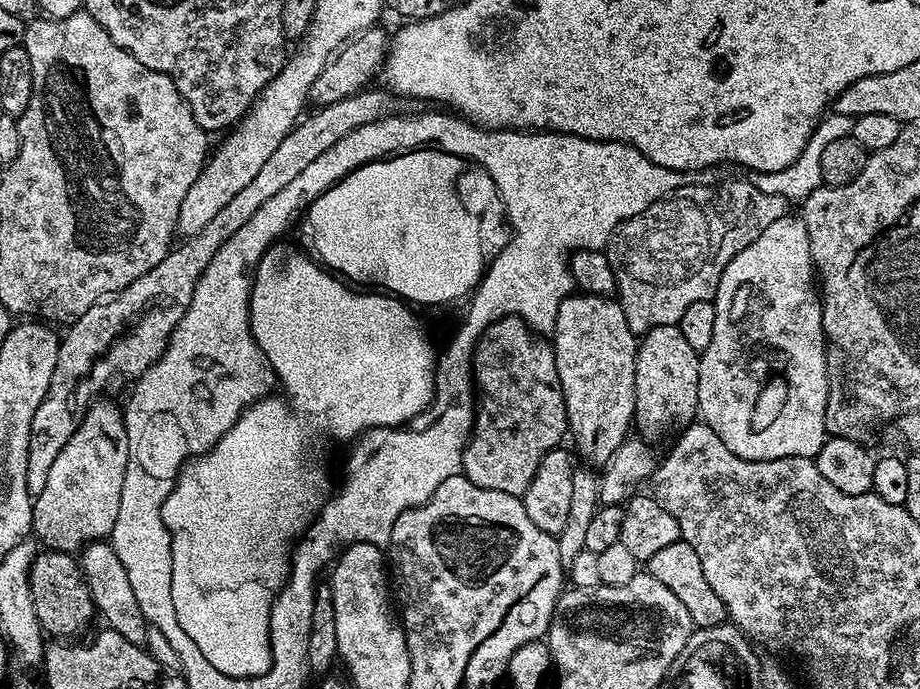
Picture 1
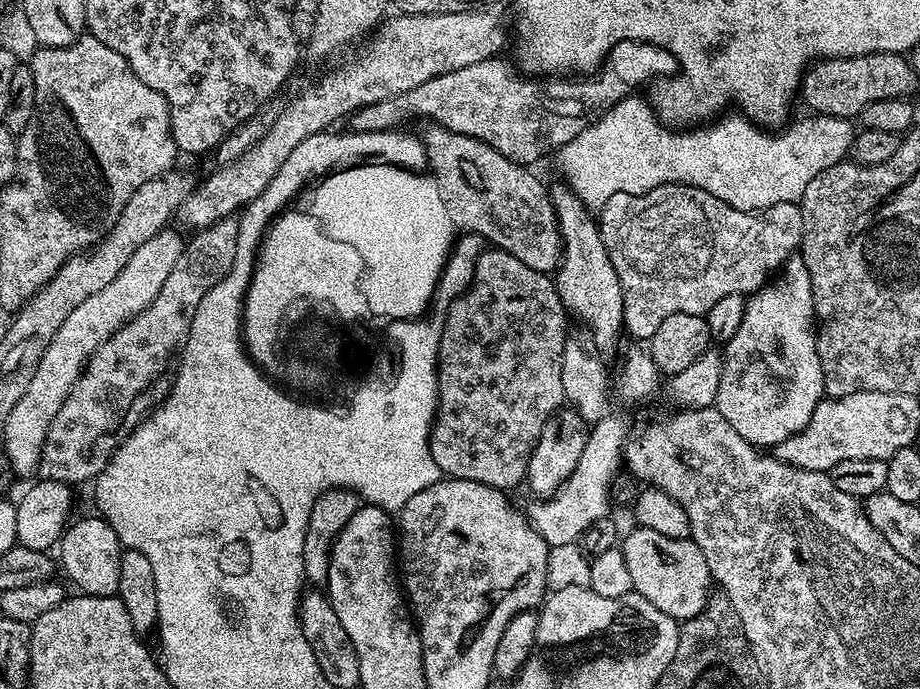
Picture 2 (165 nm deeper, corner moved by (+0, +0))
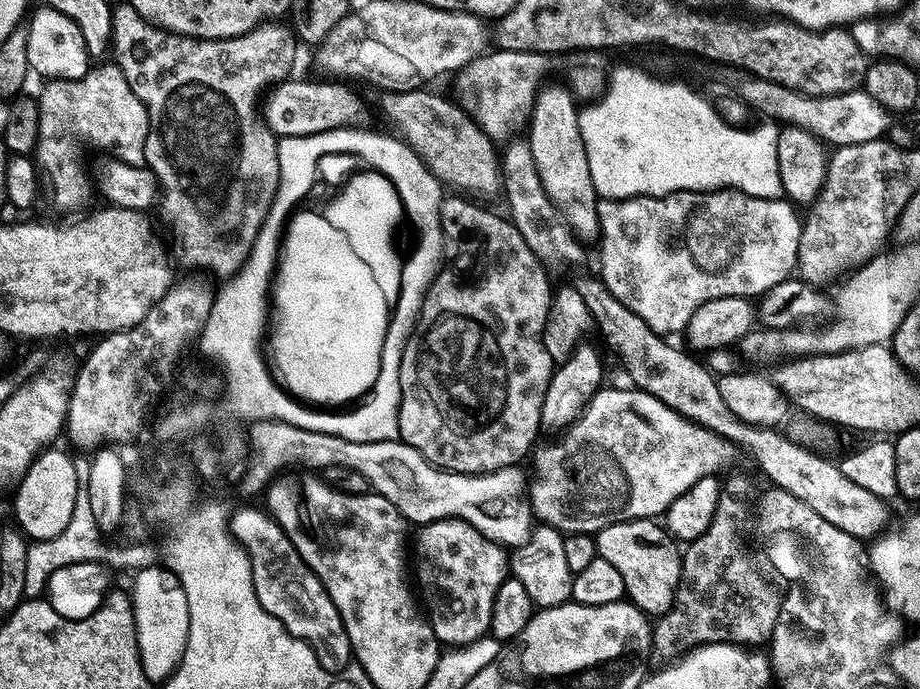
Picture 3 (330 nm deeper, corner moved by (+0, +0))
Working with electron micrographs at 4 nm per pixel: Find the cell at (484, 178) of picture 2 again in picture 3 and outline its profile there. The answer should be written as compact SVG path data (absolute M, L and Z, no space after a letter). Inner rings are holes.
M292 78L278 84L268 95L263 107L264 120L268 129L277 137L309 136L323 137L335 128L351 129L368 116L368 108L361 96L351 85L338 80L308 82Z

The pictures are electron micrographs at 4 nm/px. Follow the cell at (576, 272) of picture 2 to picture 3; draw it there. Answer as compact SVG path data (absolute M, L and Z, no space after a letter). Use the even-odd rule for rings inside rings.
M543 87L537 93L536 105L532 108L532 115L526 125L526 139L530 146L530 154L534 154L534 167L538 170L538 178L542 178L542 186L550 202L554 202L554 206L568 223L569 230L581 242L595 241L600 234L598 210L596 209L598 197L594 190L594 178L590 178L590 162L586 162L586 146L582 142L578 104L567 87L548 87Z

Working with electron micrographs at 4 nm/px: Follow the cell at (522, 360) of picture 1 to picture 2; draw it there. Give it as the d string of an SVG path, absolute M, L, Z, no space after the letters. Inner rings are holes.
M489 247L476 260L476 269L472 272L472 285L448 305L448 312L444 316L444 328L440 332L440 345L436 355L436 418L432 421L432 433L430 442L430 454L434 462L440 468L445 477L454 480L473 480L479 484L485 484L491 488L509 490L515 484L523 485L528 475L528 463L530 454L534 454L534 446L542 434L542 426L554 413L559 412L565 403L562 390L562 354L564 353L564 341L569 331L569 313L560 300L553 277L546 272L530 270L526 262L518 262L514 254L504 252L501 248Z

